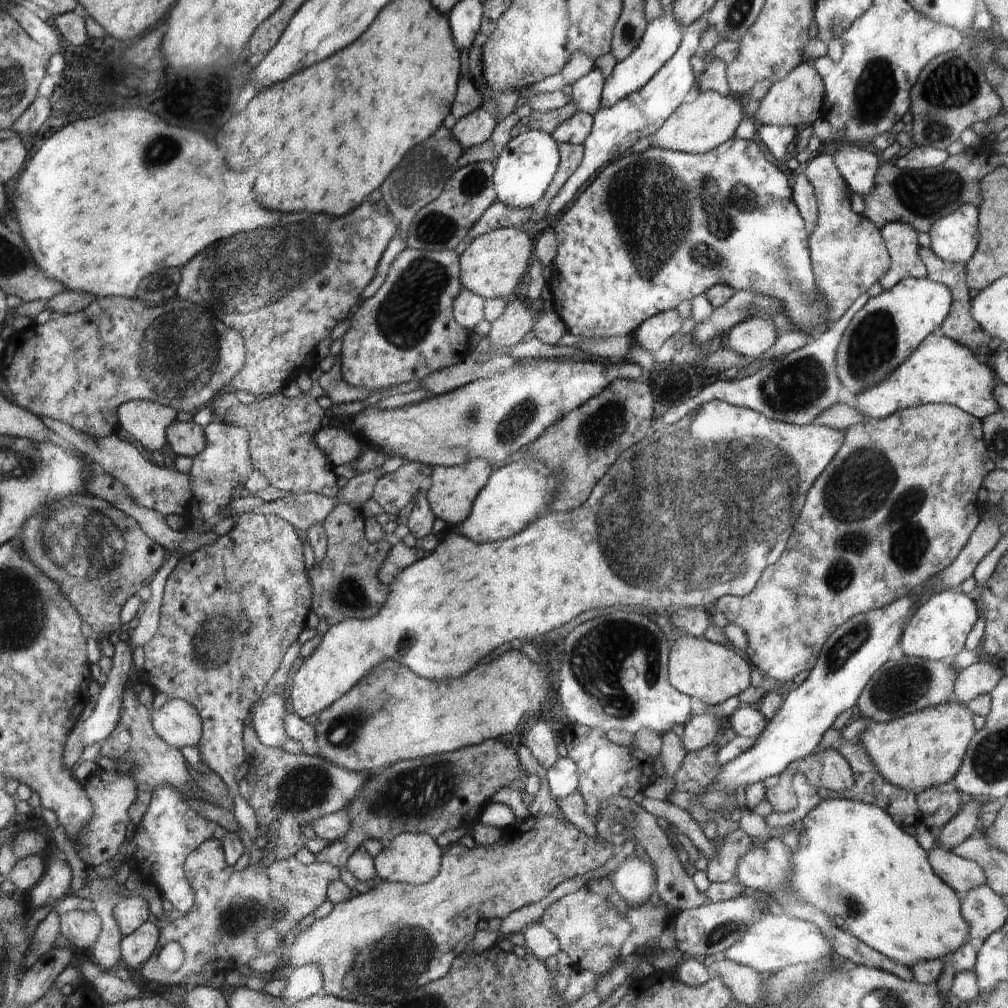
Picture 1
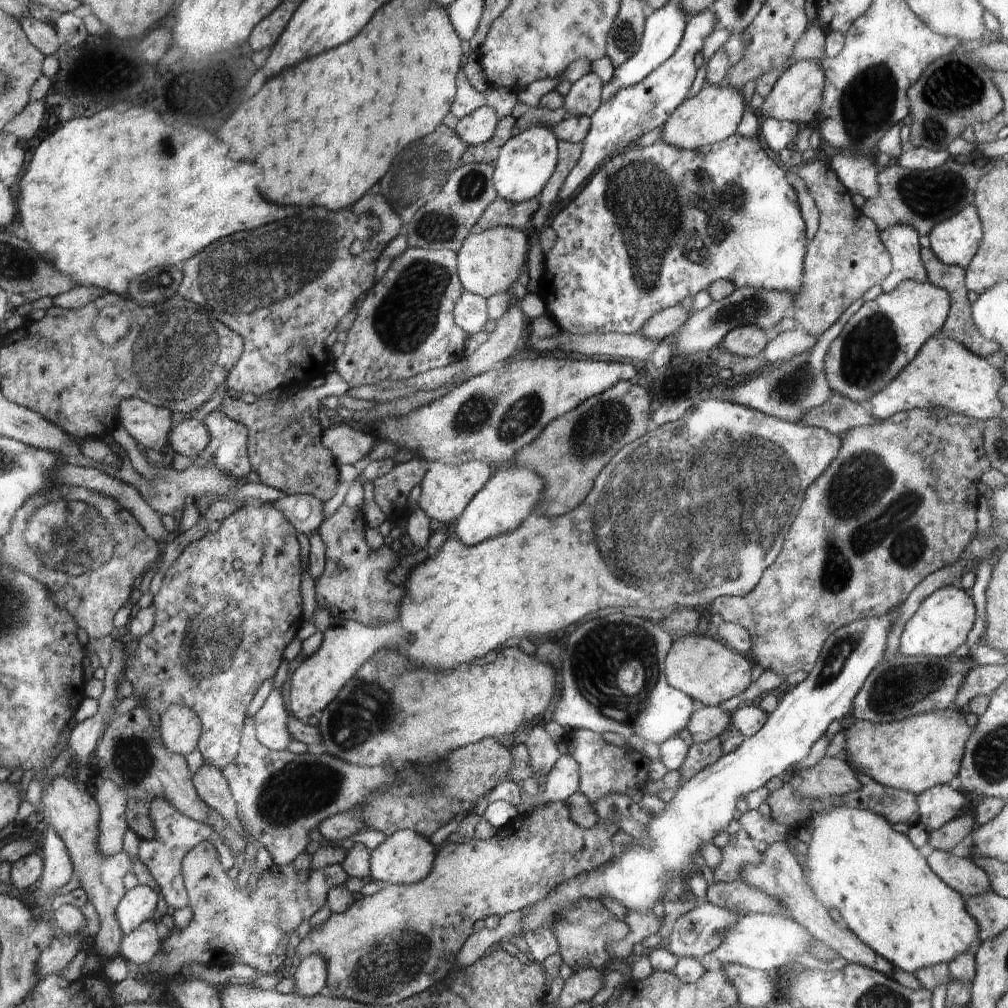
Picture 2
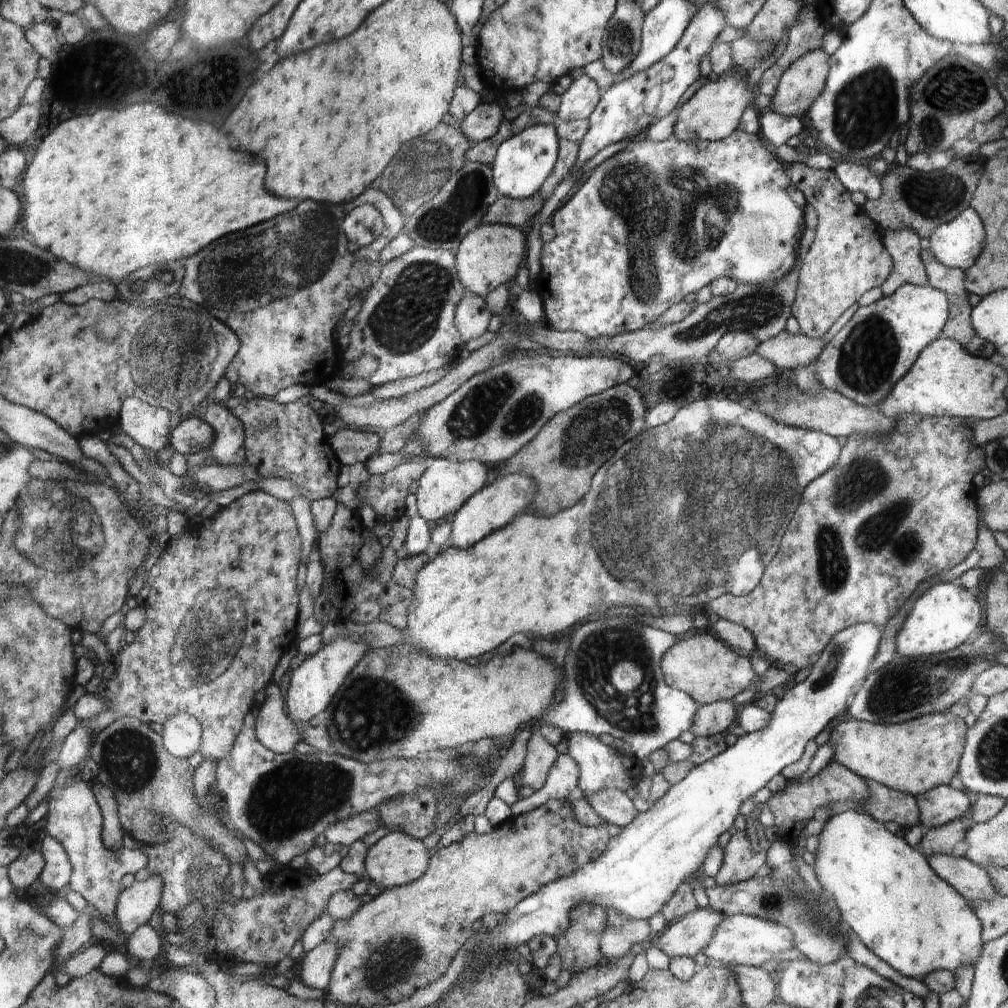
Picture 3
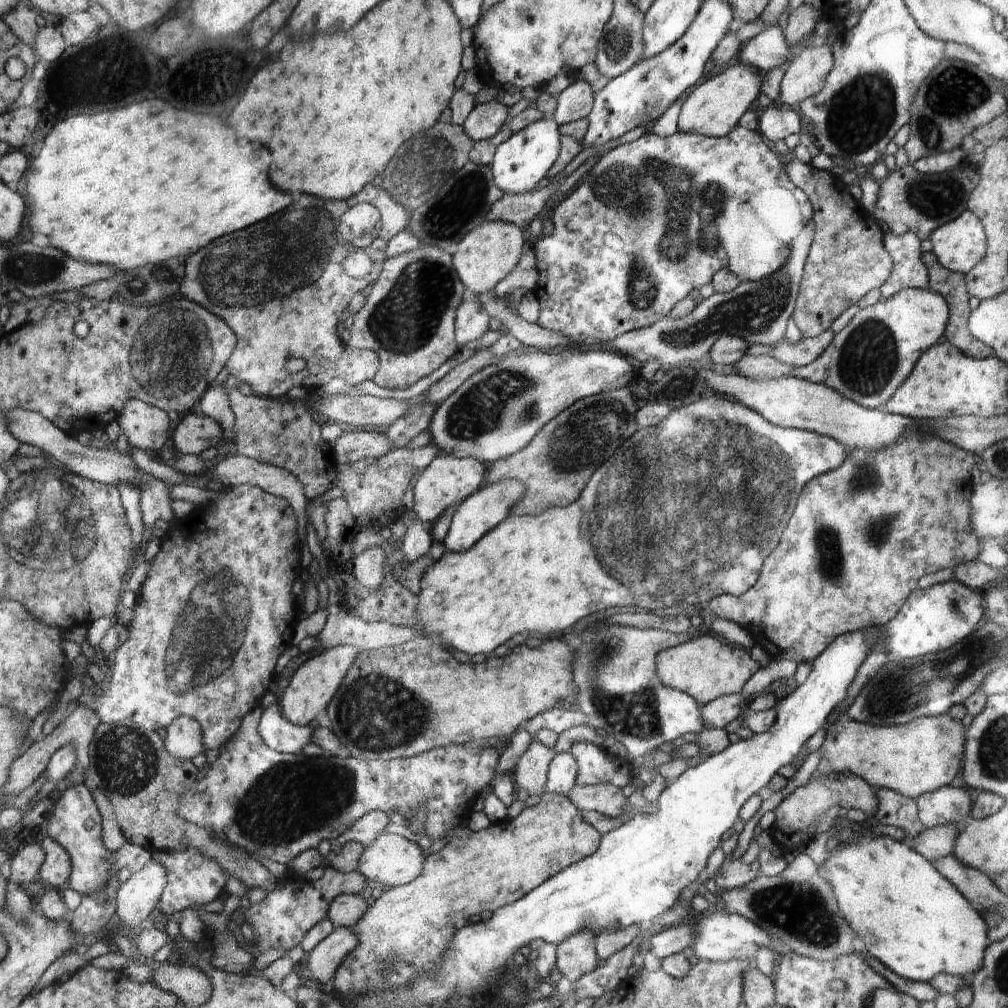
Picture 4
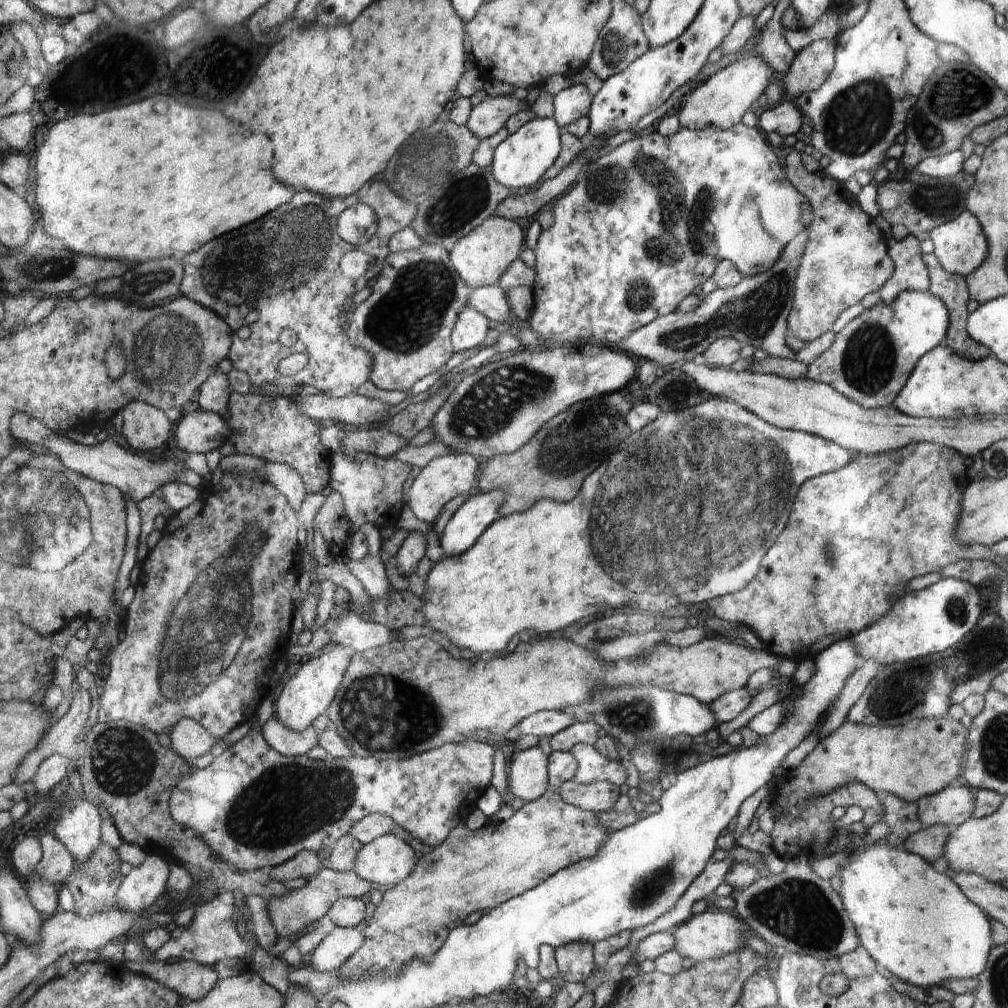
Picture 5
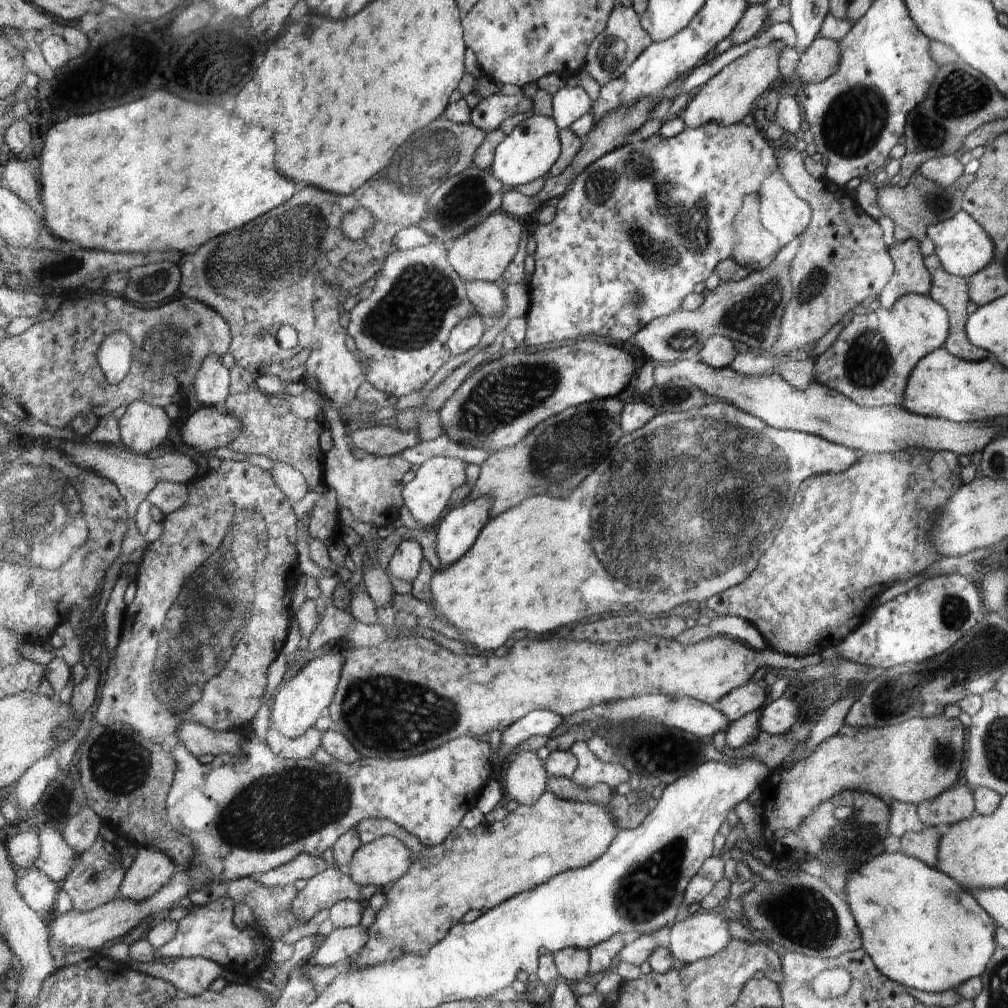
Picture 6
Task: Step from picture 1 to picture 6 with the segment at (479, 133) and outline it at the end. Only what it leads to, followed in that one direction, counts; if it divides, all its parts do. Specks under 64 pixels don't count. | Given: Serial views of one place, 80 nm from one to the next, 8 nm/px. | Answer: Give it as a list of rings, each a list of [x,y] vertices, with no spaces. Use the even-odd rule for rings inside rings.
[[[491,95],[483,98],[476,107],[471,109],[471,123],[485,134],[492,132],[500,126],[503,120],[510,118],[513,114],[522,113],[530,115],[533,112],[533,100],[526,95]]]

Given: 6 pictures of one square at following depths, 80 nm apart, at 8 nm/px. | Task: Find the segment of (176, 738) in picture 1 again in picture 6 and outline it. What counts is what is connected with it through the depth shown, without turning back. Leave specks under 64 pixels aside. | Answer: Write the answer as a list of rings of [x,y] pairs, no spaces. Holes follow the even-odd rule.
[[[186,721],[176,732],[176,738],[196,757],[204,754],[241,754],[243,736],[233,731],[215,731],[200,723]]]

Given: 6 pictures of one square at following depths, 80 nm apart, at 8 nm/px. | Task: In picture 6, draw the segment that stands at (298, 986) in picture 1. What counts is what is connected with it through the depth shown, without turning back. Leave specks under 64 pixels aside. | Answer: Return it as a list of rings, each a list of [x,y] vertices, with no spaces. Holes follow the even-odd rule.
[[[362,926],[358,927],[336,927],[320,944],[316,947],[309,960],[314,960],[313,964],[320,966],[332,966],[332,964],[341,967],[347,960],[355,955],[368,942],[368,933]]]

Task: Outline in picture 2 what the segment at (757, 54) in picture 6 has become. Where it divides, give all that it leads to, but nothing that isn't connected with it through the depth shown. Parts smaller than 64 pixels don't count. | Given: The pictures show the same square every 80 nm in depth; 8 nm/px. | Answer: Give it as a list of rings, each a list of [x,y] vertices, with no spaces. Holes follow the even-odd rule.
[[[706,82],[693,98],[682,102],[669,120],[661,126],[661,140],[684,150],[694,150],[732,137],[744,112],[741,91],[728,85],[714,86]]]

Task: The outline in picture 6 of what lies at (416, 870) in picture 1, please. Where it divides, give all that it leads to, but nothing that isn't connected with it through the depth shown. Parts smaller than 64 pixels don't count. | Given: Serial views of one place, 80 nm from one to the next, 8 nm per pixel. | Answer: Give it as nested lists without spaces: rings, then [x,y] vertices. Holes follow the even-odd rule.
[[[394,837],[374,839],[352,855],[350,876],[361,885],[374,885],[381,890],[405,876],[410,868],[410,849]]]

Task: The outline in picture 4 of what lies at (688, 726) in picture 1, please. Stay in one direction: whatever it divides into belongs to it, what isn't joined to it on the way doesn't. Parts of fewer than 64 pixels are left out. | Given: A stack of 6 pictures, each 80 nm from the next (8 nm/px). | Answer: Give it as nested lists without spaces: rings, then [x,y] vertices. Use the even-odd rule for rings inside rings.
[[[741,694],[718,697],[702,708],[702,718],[706,729],[725,729],[736,720],[746,708],[748,702]]]

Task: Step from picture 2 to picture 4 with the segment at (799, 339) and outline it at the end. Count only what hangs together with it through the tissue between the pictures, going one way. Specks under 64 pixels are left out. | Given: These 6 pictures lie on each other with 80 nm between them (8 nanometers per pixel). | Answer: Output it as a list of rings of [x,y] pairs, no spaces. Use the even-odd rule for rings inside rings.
[[[825,330],[815,337],[802,337],[795,343],[786,338],[776,343],[773,347],[768,345],[750,345],[748,354],[768,355],[793,368],[802,368],[814,362],[832,342],[835,332]]]

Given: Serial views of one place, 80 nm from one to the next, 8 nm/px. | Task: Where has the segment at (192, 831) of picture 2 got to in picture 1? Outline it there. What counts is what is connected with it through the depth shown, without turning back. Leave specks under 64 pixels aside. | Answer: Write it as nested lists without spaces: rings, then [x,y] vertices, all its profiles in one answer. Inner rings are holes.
[[[163,784],[153,790],[153,798],[142,817],[141,827],[133,830],[133,833],[132,840],[136,844],[133,856],[144,858],[144,862],[140,862],[141,877],[155,885],[161,896],[182,914],[192,910],[195,904],[194,886],[186,878],[185,870],[189,854],[210,839],[218,839],[221,842],[230,866],[234,866],[244,852],[242,841],[236,833],[203,817],[197,808],[193,807],[191,798],[171,784]]]

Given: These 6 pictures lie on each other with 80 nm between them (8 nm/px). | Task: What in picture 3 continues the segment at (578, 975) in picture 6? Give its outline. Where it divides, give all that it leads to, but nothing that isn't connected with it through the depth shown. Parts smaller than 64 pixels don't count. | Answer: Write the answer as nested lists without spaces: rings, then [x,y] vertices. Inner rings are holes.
[[[587,903],[578,904],[572,912],[572,925],[564,934],[557,936],[557,954],[561,958],[561,968],[574,973],[582,972],[590,967],[601,965],[604,956],[601,953],[600,943],[602,933],[607,929],[607,912],[600,905]]]

